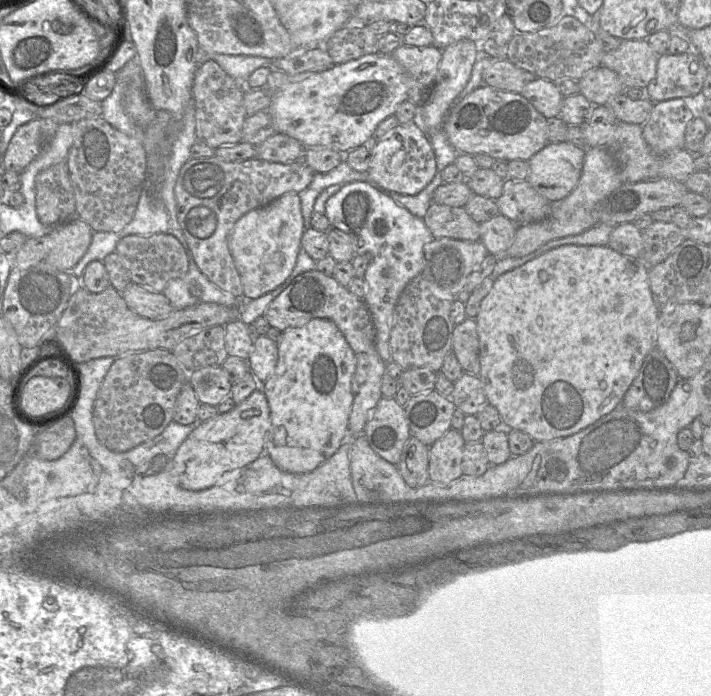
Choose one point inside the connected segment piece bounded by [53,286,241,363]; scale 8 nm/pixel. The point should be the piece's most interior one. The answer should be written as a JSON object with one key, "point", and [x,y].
{"point":[93,325]}

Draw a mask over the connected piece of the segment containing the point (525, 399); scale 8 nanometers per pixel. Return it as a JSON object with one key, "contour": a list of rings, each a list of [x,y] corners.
{"contour":[[[564,245],[549,250],[540,256],[536,257],[532,261],[527,262],[526,264],[517,267],[511,271],[508,271],[500,275],[493,284],[490,292],[483,298],[479,312],[476,319],[477,324],[477,333],[479,338],[479,360],[480,360],[480,379],[484,384],[484,392],[487,397],[487,402],[494,406],[502,419],[502,424],[506,429],[517,429],[523,431],[530,435],[534,441],[546,441],[546,440],[555,440],[558,438],[570,436],[577,433],[578,431],[594,424],[603,416],[612,412],[618,405],[622,405],[622,400],[628,388],[632,384],[633,380],[637,376],[645,357],[648,353],[656,347],[656,329],[657,322],[660,316],[660,310],[656,306],[648,280],[649,270],[645,269],[635,258],[629,258],[624,255],[619,254],[610,247],[606,246],[586,246],[586,245]]]}

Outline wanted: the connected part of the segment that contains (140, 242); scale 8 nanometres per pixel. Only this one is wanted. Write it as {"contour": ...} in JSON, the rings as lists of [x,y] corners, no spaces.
{"contour":[[[129,235],[118,242],[115,253],[119,256],[132,283],[155,292],[162,292],[170,280],[181,278],[188,272],[189,262],[186,252],[181,243],[171,235]]]}

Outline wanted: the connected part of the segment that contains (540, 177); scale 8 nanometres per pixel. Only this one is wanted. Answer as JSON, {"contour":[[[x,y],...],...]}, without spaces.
{"contour":[[[553,142],[534,154],[527,162],[529,175],[526,179],[549,202],[559,202],[577,185],[582,171],[586,148],[569,142]]]}

